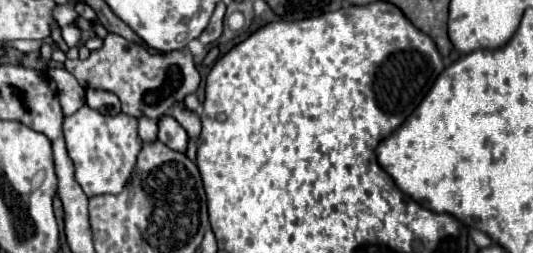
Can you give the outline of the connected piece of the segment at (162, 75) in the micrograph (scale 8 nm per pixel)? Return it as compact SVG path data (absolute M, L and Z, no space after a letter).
M109 33L101 49L91 51L85 61L65 61L65 69L81 83L81 87L105 89L119 97L123 113L149 119L159 119L169 113L177 101L195 93L199 87L199 71L195 69L189 49L171 51L165 55L149 55L141 45L129 43L119 35Z

